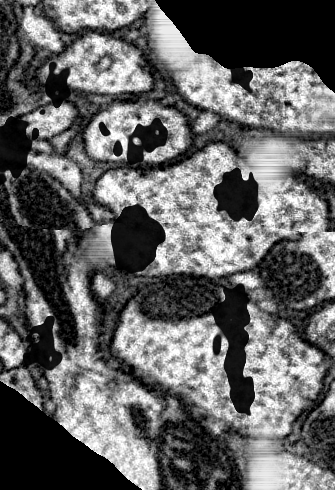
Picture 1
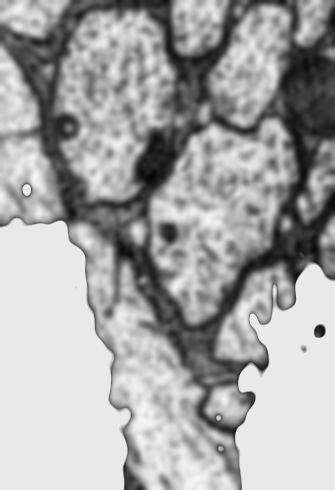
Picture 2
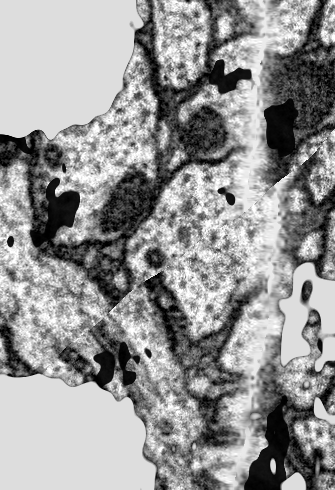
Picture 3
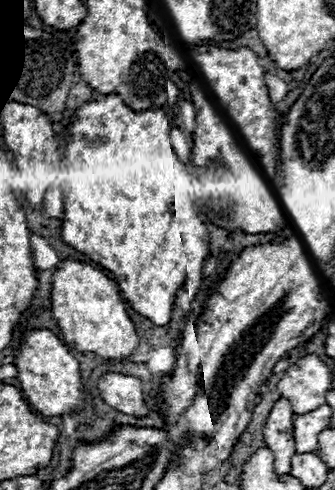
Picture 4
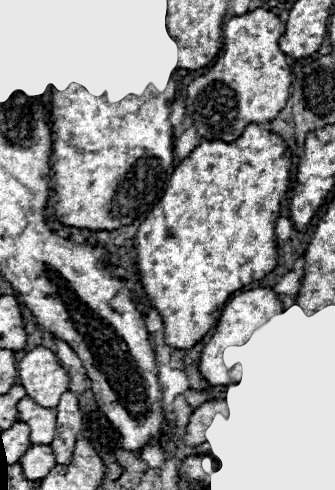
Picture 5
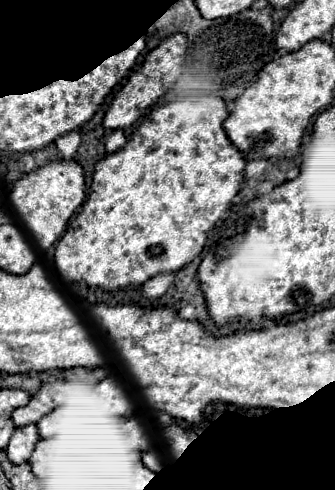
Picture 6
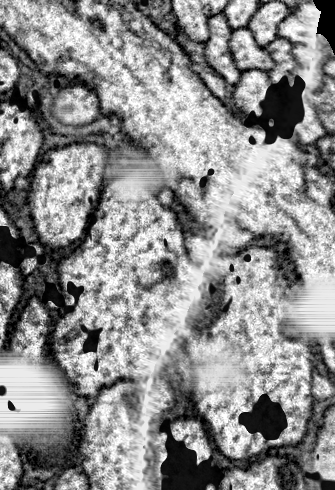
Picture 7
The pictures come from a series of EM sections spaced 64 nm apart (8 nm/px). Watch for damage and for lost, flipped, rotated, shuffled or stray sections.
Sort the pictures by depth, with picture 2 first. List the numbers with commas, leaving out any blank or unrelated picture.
2, 6, 7, 3, 4, 5, 1

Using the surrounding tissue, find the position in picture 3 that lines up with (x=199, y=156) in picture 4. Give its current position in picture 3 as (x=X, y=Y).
(x=152, y=176)

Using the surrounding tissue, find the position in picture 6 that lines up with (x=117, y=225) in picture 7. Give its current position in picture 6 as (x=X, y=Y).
(x=91, y=238)

